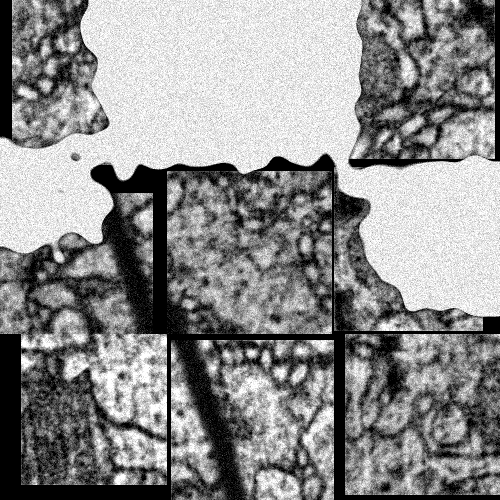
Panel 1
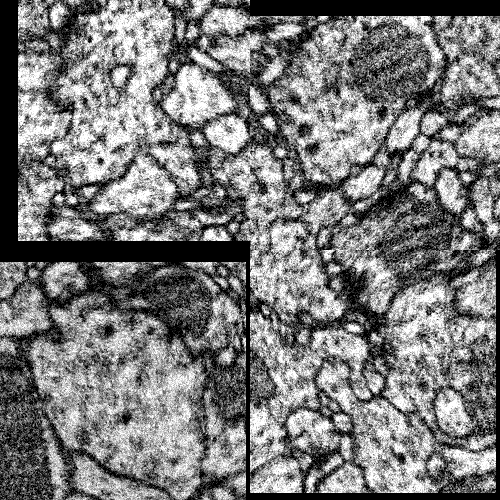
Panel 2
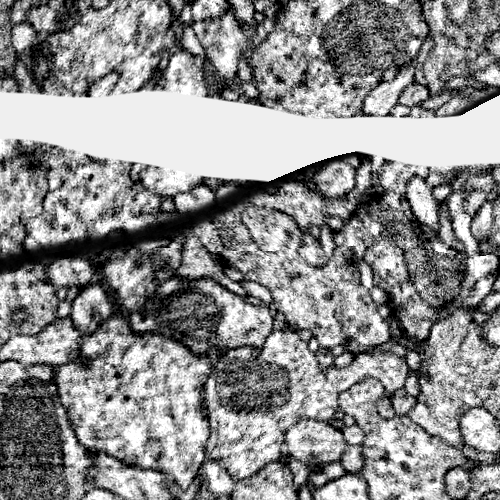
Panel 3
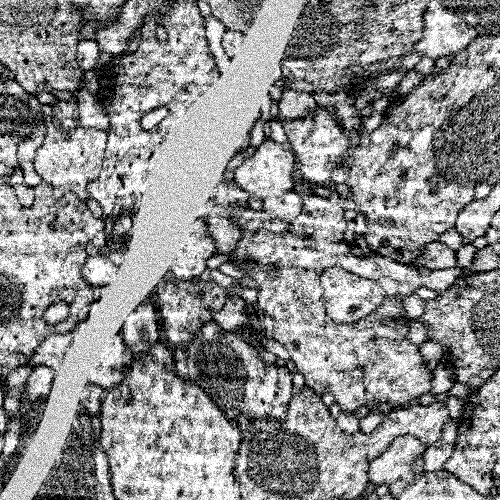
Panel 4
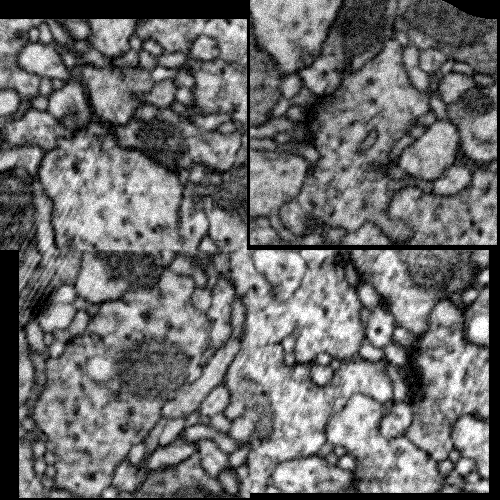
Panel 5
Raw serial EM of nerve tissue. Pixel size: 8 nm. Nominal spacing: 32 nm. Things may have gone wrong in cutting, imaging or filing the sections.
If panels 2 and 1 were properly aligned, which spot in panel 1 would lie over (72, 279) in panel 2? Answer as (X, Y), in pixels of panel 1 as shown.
(74, 332)

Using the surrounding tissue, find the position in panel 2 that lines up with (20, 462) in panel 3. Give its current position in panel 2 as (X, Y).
(3, 468)

